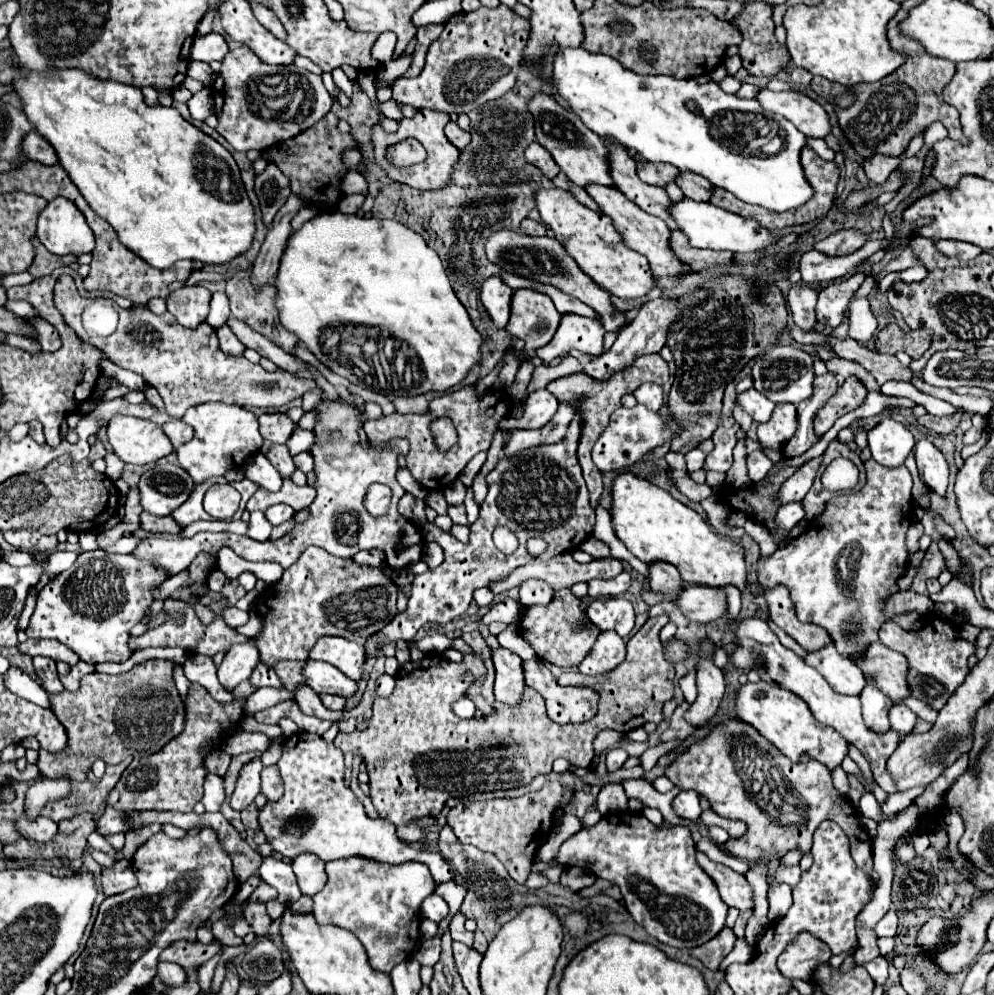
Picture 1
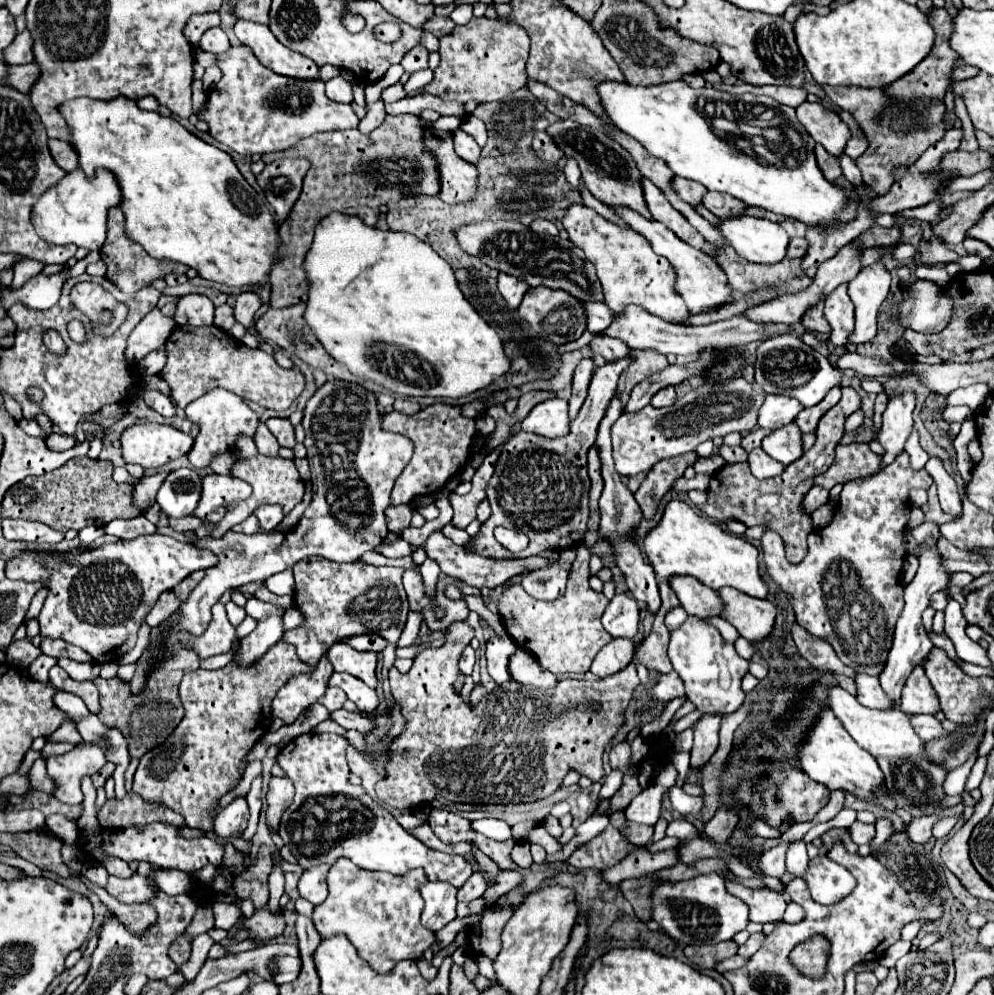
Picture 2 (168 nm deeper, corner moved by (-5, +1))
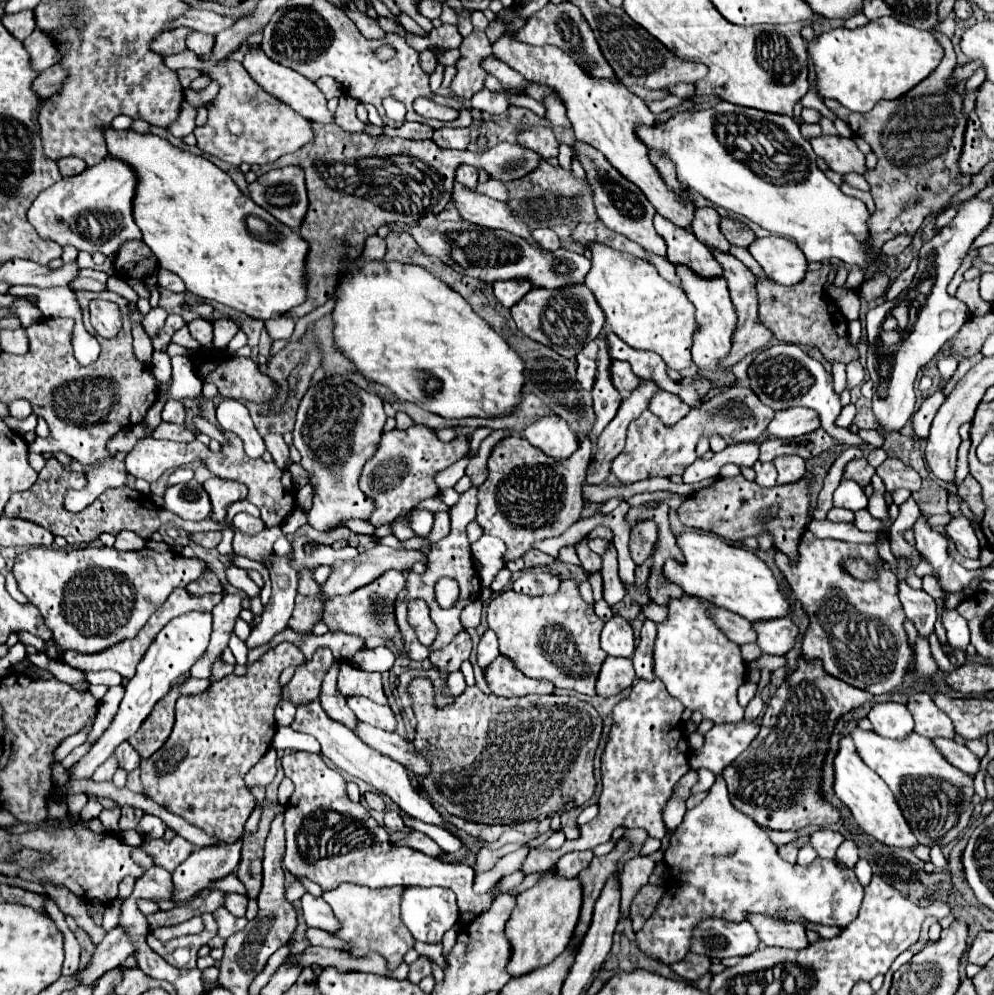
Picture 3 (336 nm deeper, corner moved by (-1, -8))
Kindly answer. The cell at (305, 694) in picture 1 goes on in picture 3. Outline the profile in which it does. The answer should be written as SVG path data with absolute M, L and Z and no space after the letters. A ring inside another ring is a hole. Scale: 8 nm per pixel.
M359 722L355 734L367 742L367 746L371 746L373 750L391 756L393 760L397 760L401 766L405 766L407 770L411 770L411 774L415 778L423 778L425 774L431 774L431 766L427 762L425 756L419 754L419 750L405 740L403 736L395 734L395 732L387 732L381 728L373 728L369 724Z

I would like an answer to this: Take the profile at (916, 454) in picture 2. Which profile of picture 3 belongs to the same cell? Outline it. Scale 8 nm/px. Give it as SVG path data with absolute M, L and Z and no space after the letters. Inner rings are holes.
M941 391L931 392L931 394L923 400L921 408L919 408L917 412L915 412L915 416L913 416L913 435L918 436L920 439L926 439L928 437L929 426L931 426L933 418L935 418L935 412L937 412L941 400L945 400L945 394L941 394Z

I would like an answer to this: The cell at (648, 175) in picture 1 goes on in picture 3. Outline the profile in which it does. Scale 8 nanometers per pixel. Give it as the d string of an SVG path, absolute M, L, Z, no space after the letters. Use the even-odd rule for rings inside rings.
M697 208L691 232L705 246L709 246L713 250L719 250L719 252L729 252L729 242L721 234L719 222L721 222L721 216L717 214L717 210L713 210L713 208Z

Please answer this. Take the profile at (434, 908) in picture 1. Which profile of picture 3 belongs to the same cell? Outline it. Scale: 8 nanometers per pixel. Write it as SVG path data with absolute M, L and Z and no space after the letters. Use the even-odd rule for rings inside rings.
M407 886L401 894L401 914L403 914L403 924L415 936L415 940L427 942L427 944L439 944L443 934L459 920L459 908L457 908L455 894L445 888Z

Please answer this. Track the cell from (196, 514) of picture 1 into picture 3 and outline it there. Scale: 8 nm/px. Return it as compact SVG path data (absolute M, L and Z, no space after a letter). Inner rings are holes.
M211 476L209 480L203 482L209 498L211 498L211 504L213 504L213 520L221 522L225 516L227 516L227 508L233 504L233 502L239 502L247 496L247 490L241 482L235 482L235 480L225 480L225 478L217 478L217 476Z

